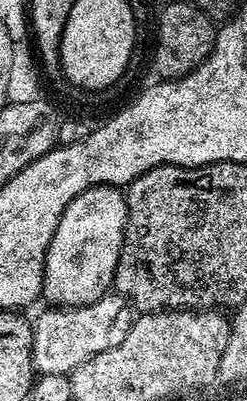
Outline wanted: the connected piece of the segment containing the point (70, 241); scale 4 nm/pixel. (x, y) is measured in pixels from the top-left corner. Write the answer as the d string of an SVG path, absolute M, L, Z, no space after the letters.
M93 187L73 199L48 245L41 298L63 309L87 307L111 290L126 236L126 197L116 187Z

